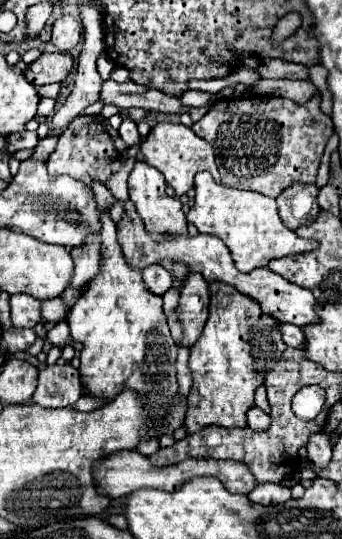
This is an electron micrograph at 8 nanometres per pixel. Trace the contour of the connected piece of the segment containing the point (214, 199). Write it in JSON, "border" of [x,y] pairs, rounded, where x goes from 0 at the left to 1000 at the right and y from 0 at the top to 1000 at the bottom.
{"border":[[[608,319],[573,323],[567,353],[573,353],[567,382],[556,386],[544,408],[561,412],[579,423],[579,430],[632,434],[637,442],[649,442],[649,449],[678,468],[690,497],[708,505],[731,505],[754,494],[778,494],[795,479],[912,468],[930,460],[924,445],[871,442],[871,434],[825,412],[807,371],[772,360],[632,341],[620,323]]]}

